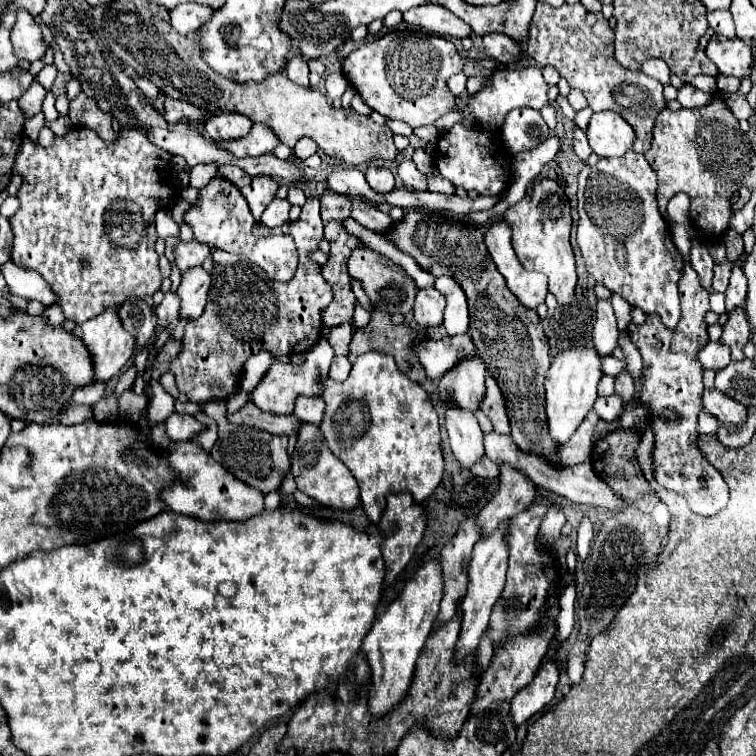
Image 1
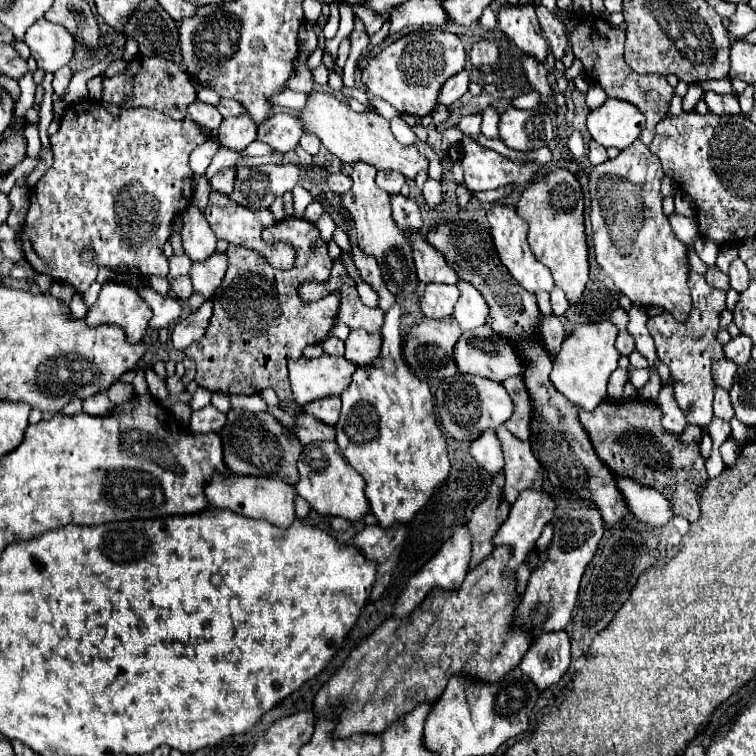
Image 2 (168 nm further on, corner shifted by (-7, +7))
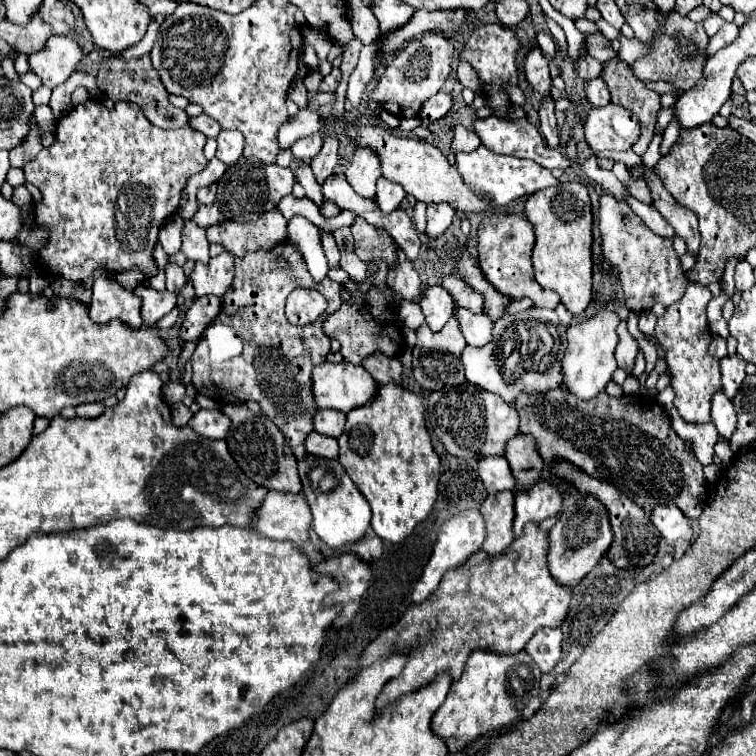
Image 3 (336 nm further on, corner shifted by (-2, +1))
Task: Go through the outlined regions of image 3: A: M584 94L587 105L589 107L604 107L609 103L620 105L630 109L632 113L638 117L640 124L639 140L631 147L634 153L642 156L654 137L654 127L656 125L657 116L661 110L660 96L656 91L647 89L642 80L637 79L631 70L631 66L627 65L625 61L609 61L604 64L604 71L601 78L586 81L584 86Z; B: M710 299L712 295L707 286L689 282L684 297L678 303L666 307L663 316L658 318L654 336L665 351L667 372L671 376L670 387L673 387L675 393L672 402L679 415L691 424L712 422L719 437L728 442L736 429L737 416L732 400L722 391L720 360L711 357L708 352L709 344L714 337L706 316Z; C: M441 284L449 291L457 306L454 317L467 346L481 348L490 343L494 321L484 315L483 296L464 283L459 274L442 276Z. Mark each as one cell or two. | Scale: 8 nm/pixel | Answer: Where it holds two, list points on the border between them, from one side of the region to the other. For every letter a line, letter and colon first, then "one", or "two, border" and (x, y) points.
A: two, border (602, 77), (602, 80), (607, 85), (611, 102)
B: two, border (721, 391), (719, 390), (712, 397), (710, 421)
C: two, border (457, 307), (467, 308), (473, 313), (483, 314)

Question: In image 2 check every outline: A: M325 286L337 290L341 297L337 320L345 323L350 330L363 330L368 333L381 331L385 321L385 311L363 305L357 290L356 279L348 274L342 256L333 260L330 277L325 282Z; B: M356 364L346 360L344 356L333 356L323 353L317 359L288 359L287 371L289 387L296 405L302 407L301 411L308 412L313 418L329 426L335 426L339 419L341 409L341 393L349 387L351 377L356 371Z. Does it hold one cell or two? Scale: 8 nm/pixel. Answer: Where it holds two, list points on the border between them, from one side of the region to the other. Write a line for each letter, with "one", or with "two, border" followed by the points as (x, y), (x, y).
A: one
B: two, border (339, 396), (328, 395), (320, 397), (301, 406)

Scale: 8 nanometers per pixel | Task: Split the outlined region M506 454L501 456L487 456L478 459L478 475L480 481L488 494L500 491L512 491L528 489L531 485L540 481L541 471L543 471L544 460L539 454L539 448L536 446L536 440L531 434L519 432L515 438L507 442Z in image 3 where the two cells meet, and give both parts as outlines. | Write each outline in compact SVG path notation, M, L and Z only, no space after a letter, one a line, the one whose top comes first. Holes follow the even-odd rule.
M519 432L515 438L507 442L506 454L507 462L516 480L516 492L528 489L531 485L540 481L541 471L543 471L544 460L539 454L536 440L531 434Z
M505 456L479 458L478 475L488 494L500 491L516 493L516 480Z

